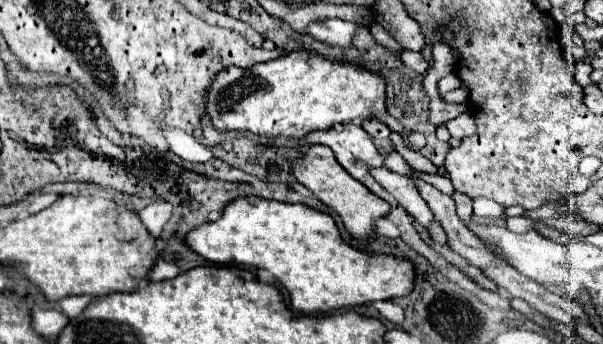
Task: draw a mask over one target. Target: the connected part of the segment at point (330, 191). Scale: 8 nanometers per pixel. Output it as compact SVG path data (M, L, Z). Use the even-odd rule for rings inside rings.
M309 145L309 149L299 159L293 159L291 169L299 183L303 183L327 207L331 207L333 211L339 213L347 231L357 239L369 237L373 233L373 221L377 217L385 217L385 213L389 211L389 203L385 203L383 199L379 199L377 195L367 191L367 187L363 183L359 183L351 175L347 175L347 171L343 171L343 167L339 167L333 151L327 145Z

